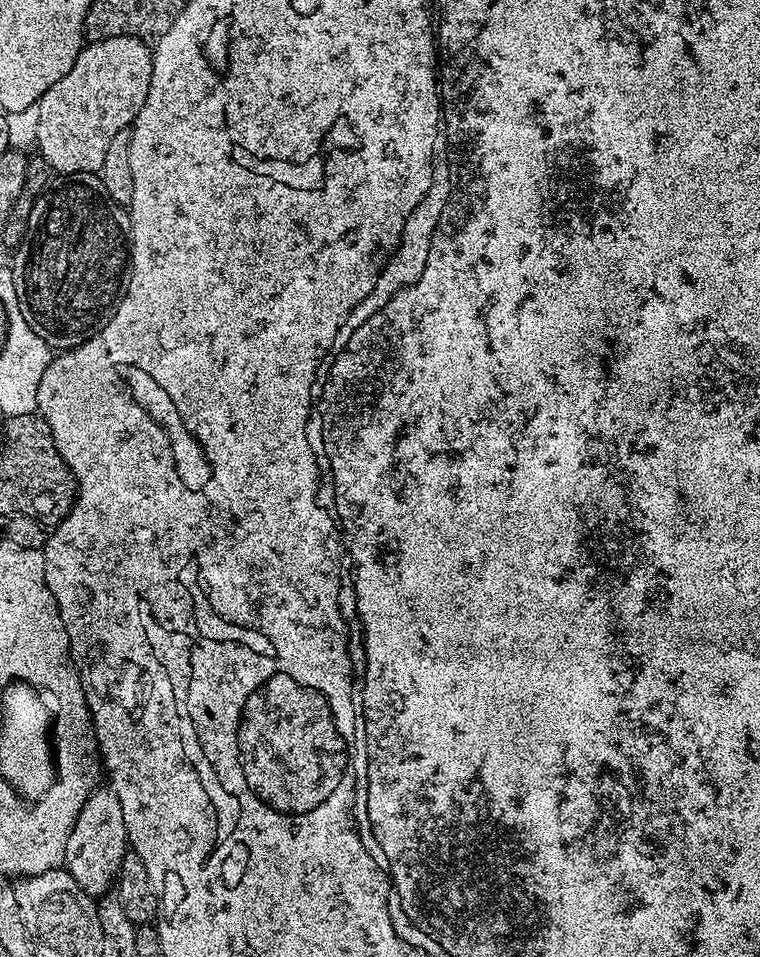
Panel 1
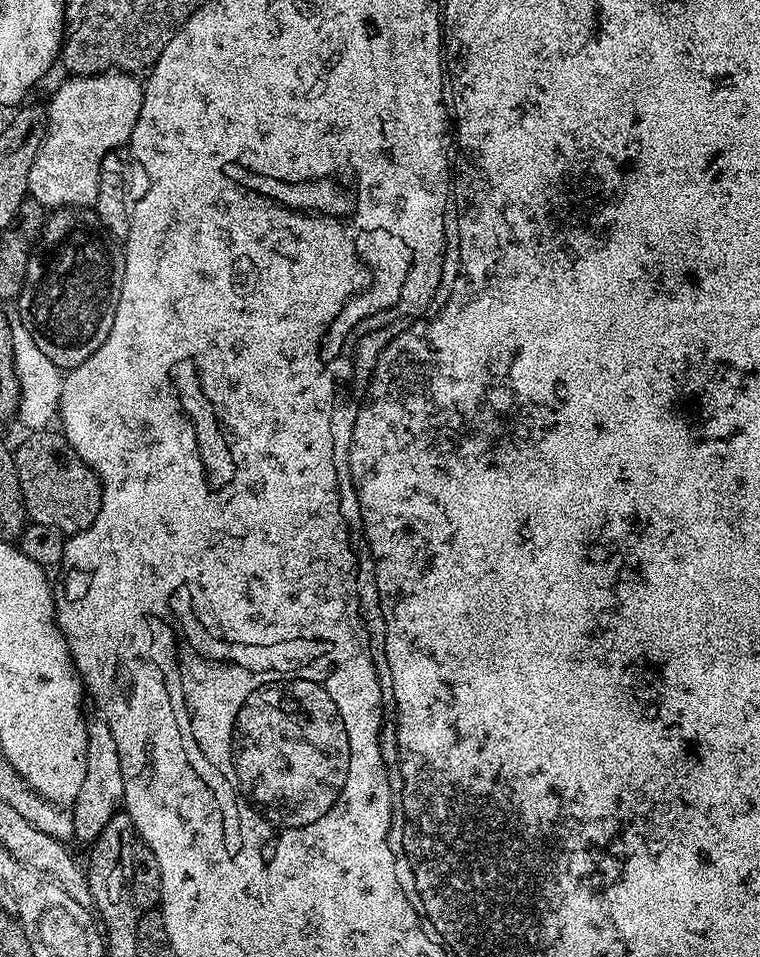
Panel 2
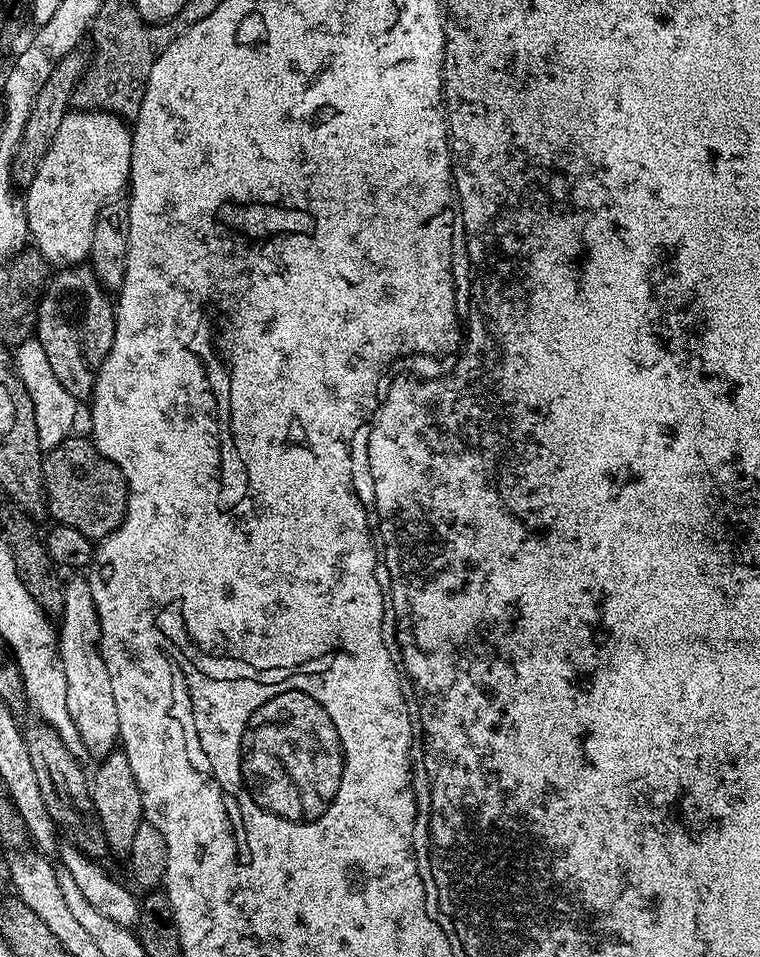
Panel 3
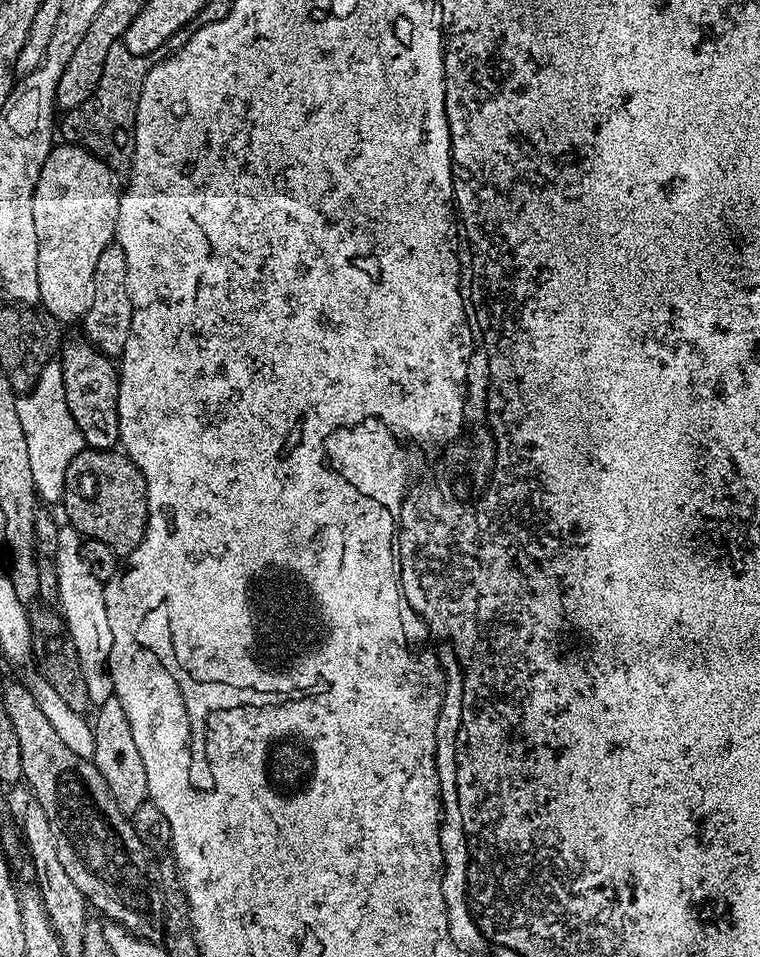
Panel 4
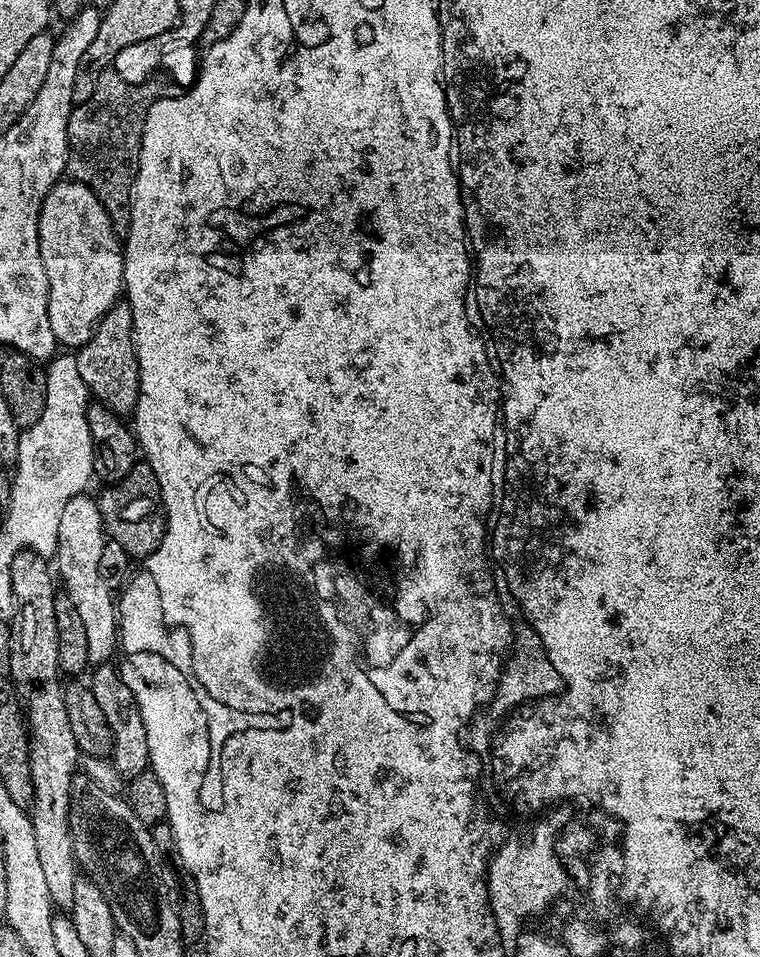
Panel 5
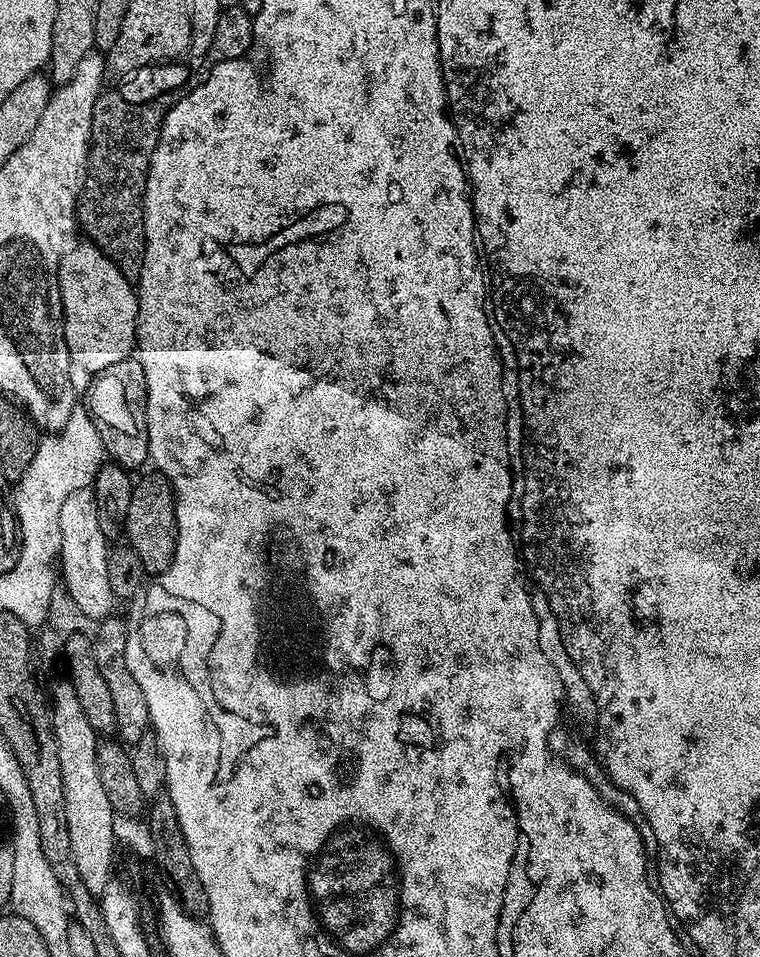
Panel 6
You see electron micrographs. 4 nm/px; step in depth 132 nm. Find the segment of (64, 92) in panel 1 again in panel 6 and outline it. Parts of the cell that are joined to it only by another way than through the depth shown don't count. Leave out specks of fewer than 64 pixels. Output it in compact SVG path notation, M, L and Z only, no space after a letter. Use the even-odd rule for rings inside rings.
M91 242L77 243L60 263L58 286L64 311L66 350L73 365L95 374L129 359L136 347L138 302L133 281L110 262L110 258Z

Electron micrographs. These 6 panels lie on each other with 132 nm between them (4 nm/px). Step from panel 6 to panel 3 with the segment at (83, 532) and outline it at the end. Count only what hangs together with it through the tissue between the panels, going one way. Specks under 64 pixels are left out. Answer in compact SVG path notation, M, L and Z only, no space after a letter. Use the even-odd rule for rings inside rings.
M76 574L64 585L64 610L58 620L58 647L62 670L66 674L66 710L70 710L70 718L74 726L78 726L78 734L84 743L83 751L99 762L109 754L117 751L120 738L118 726L118 706L114 706L114 690L110 687L110 674L106 674L106 662L100 653L100 619L94 606L94 598L90 594L90 586L83 575Z

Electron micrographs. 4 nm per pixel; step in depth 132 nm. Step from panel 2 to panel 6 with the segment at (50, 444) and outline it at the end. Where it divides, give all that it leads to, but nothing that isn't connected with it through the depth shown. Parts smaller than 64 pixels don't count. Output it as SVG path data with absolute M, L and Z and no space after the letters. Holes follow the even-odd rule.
M149 471L149 476L135 481L130 510L124 519L124 534L127 547L132 548L142 558L142 566L149 577L159 577L174 558L176 549L176 497L172 484L161 472Z

